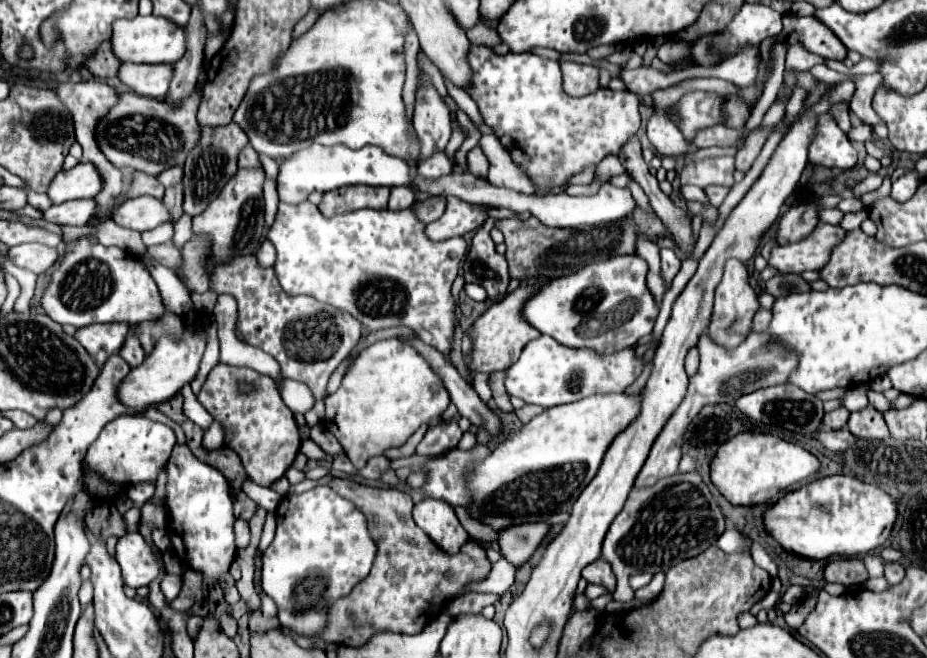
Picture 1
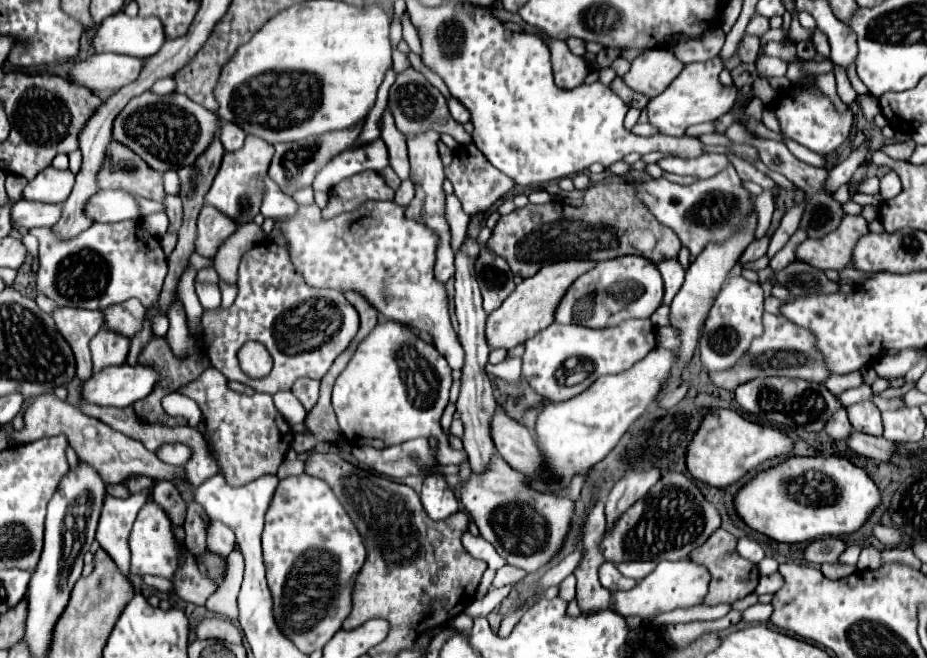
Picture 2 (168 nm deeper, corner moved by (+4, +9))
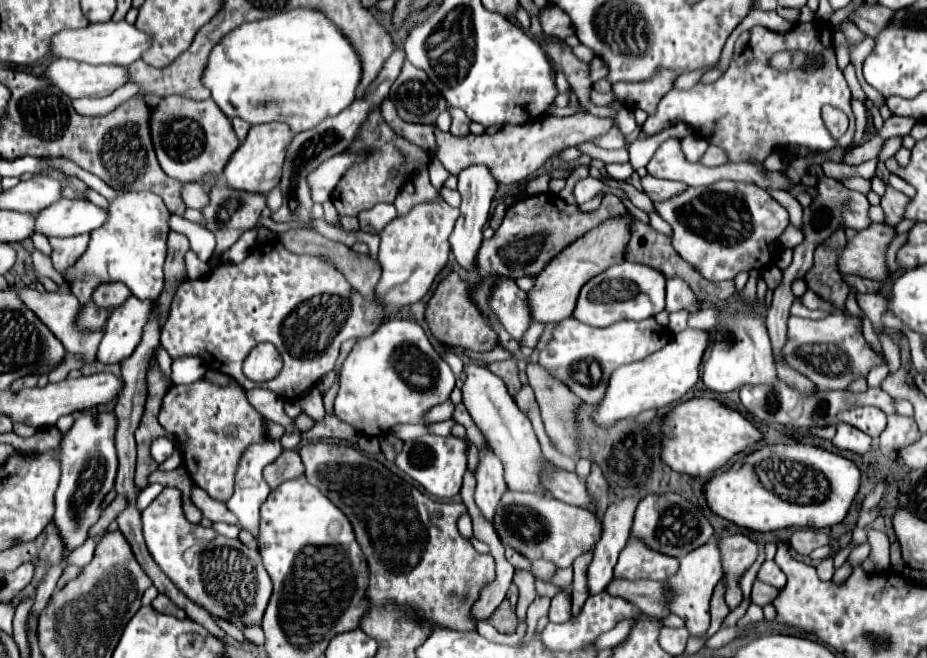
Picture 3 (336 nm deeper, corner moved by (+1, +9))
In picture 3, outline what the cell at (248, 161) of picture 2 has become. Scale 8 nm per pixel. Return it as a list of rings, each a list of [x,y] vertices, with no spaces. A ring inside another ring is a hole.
[[[280,122],[252,126],[246,140],[238,146],[238,150],[232,154],[232,158],[228,160],[228,164],[224,168],[224,174],[222,174],[224,184],[228,188],[240,190],[240,192],[260,192],[260,194],[270,192],[280,180],[284,152],[286,152],[286,146],[290,140],[292,140],[290,128]]]

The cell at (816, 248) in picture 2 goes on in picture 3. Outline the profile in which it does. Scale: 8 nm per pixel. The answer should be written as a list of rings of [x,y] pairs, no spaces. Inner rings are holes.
[[[872,222],[868,228],[856,232],[856,236],[846,242],[838,258],[838,270],[842,274],[854,274],[884,282],[888,278],[884,252],[892,238],[894,238],[892,226]]]

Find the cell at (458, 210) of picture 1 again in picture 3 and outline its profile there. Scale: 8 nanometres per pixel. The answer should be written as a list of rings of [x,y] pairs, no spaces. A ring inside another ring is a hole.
[[[574,114],[570,118],[540,118],[536,122],[528,122],[526,126],[506,126],[496,134],[482,136],[452,136],[450,132],[440,132],[436,128],[438,138],[438,160],[452,174],[458,176],[464,168],[474,164],[484,164],[492,172],[498,184],[516,184],[530,178],[554,152],[564,146],[574,146],[576,142],[586,142],[588,138],[600,136],[608,132],[614,120],[596,118],[590,114]]]

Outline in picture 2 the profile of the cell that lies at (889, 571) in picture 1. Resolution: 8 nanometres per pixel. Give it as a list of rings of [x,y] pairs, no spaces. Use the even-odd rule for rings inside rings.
[[[863,546],[861,548],[861,554],[859,554],[857,568],[859,570],[877,570],[877,568],[881,568],[879,550],[875,546]]]

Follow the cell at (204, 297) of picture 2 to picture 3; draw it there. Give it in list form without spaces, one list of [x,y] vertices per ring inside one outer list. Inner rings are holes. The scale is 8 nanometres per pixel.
[[[192,250],[186,254],[186,272],[188,278],[196,280],[196,278],[204,278],[210,272],[210,266],[206,262],[198,262],[196,254],[192,254]]]

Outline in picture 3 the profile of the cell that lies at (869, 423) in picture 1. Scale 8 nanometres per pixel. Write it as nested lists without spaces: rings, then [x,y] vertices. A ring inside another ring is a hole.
[[[872,406],[846,410],[844,414],[838,416],[838,420],[856,426],[858,430],[866,432],[870,438],[878,438],[886,426],[886,414],[880,408],[872,408]]]

